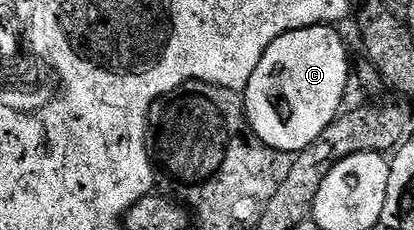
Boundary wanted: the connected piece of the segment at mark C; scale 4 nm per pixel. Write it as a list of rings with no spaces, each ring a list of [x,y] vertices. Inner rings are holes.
[[[314,25],[297,31],[289,31],[273,43],[261,55],[257,71],[249,79],[243,93],[243,108],[247,110],[247,122],[252,131],[269,147],[292,155],[309,147],[333,123],[344,108],[343,96],[347,93],[347,76],[352,76],[353,65],[347,62],[347,45],[338,33],[338,28],[329,25]]]

